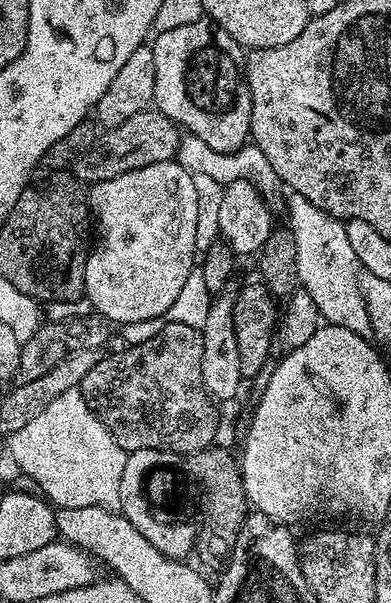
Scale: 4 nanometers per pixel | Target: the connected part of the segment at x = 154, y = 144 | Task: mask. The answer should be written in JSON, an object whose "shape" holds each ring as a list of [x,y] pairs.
{"shape":[[[144,111],[133,115],[133,119],[125,119],[125,123],[104,128],[95,142],[76,159],[73,172],[84,183],[117,179],[122,173],[172,160],[178,154],[180,140],[181,130],[175,122],[161,112]]]}

